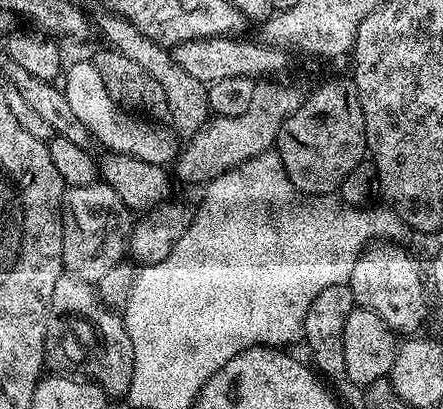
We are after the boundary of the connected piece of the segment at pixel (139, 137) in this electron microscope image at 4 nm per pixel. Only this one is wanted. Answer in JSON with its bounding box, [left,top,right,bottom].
[62,59,182,166]

